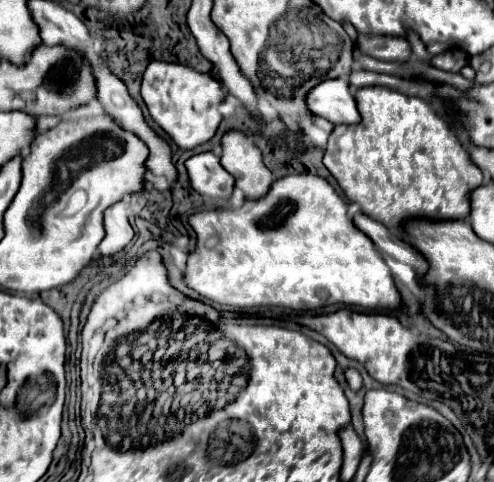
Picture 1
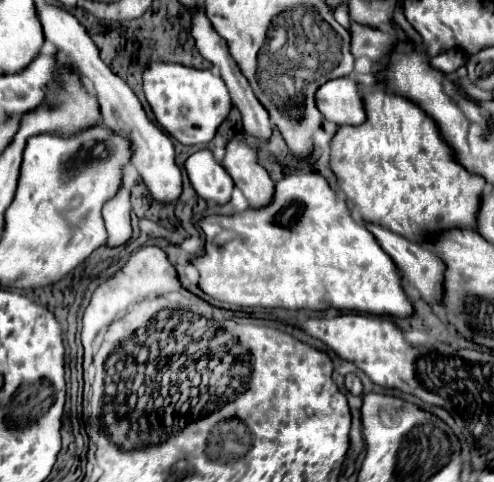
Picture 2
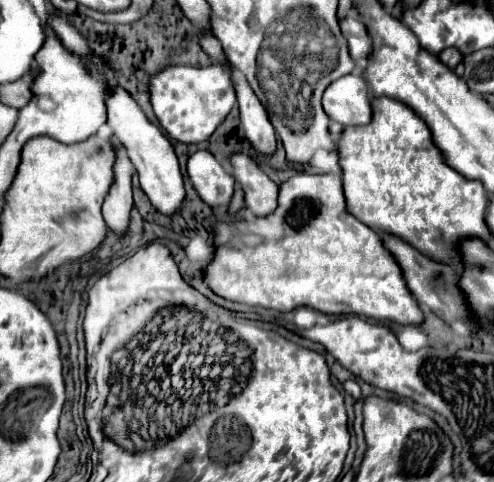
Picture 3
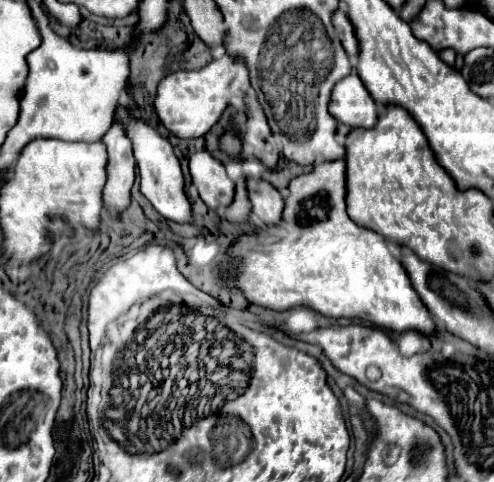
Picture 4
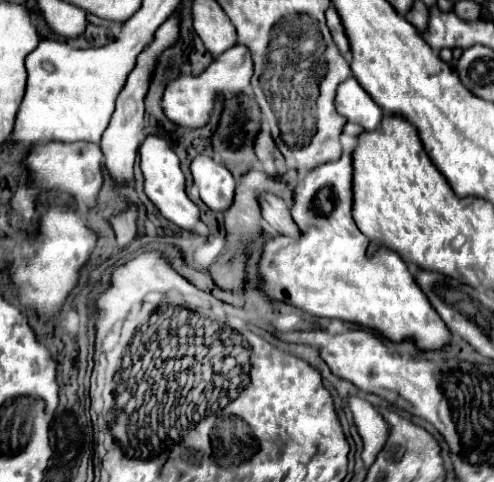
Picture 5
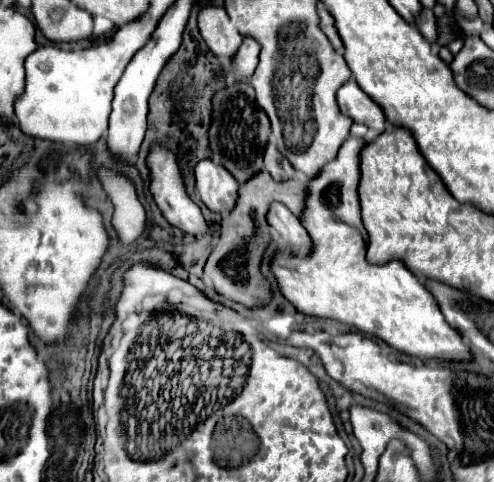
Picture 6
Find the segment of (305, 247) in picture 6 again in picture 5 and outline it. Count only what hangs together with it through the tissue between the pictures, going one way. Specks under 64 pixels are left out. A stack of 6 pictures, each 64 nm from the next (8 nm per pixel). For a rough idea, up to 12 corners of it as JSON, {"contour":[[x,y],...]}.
{"contour":[[266,194],[262,218],[278,234],[300,236],[290,206]]}

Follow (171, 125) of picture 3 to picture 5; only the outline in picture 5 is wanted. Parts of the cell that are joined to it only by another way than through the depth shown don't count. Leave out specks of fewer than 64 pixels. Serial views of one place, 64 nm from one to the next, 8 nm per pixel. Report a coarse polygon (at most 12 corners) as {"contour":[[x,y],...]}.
{"contour":[[246,46],[230,48],[200,76],[168,82],[166,116],[204,126],[220,92],[250,86]]}

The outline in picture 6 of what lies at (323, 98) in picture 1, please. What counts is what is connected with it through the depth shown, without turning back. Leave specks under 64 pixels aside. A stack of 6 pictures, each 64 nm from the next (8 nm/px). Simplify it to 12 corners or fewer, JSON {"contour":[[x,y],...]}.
{"contour":[[348,80],[338,106],[354,122],[370,128],[368,140],[386,130],[382,108]]}

